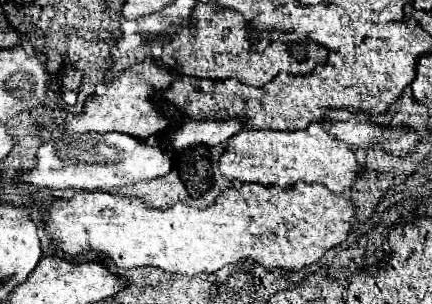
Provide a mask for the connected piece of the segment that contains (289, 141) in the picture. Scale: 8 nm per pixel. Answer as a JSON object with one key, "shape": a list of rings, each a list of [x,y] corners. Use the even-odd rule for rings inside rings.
{"shape":[[[311,123],[305,131],[291,131],[291,133],[287,133],[287,131],[255,131],[255,129],[249,131],[249,129],[243,129],[229,139],[225,153],[221,155],[219,167],[221,167],[221,173],[227,179],[235,179],[235,181],[243,181],[243,183],[261,183],[265,187],[275,185],[275,187],[281,187],[281,189],[291,189],[299,181],[321,183],[333,193],[343,193],[343,191],[351,189],[353,183],[365,171],[365,167],[359,163],[357,155],[351,151],[351,147],[337,141],[337,139],[331,139],[319,123]]]}

